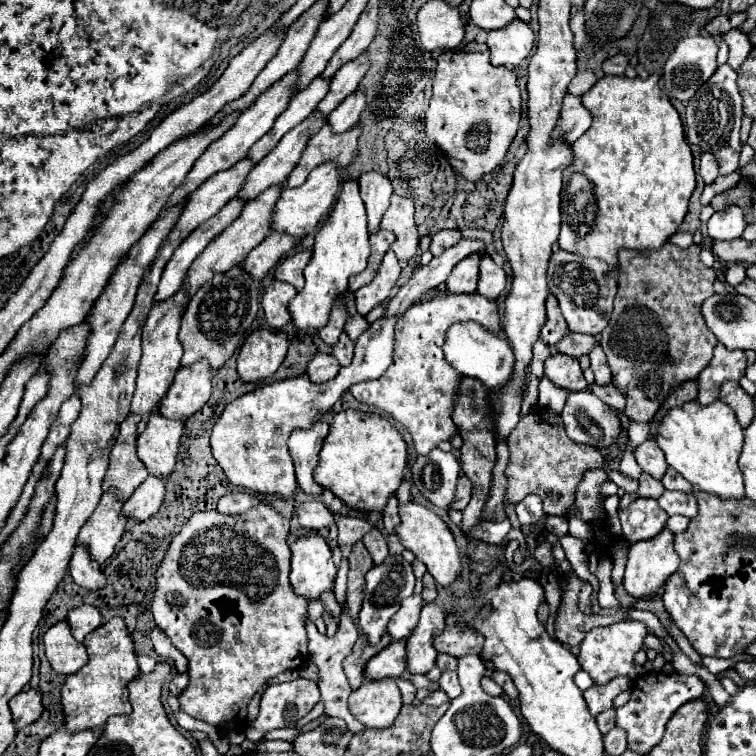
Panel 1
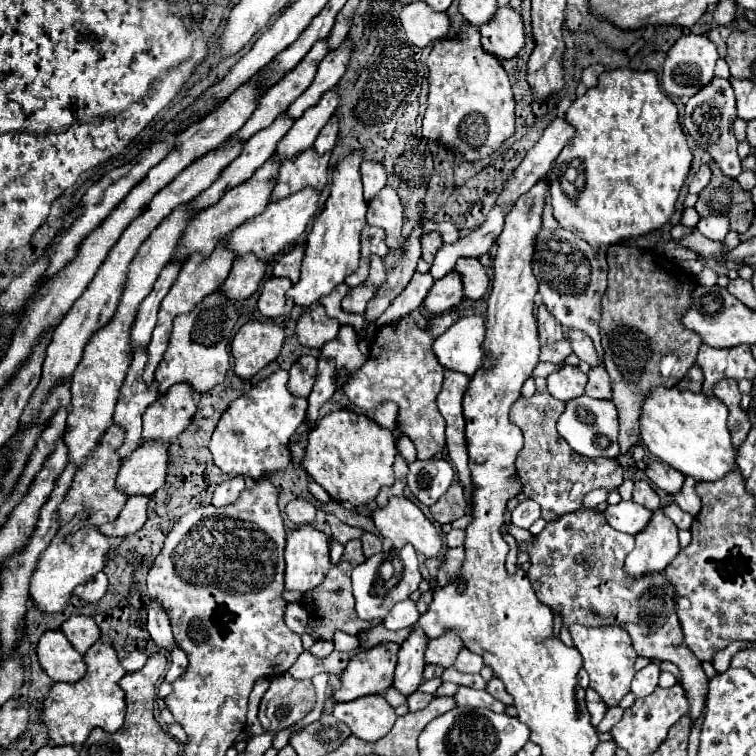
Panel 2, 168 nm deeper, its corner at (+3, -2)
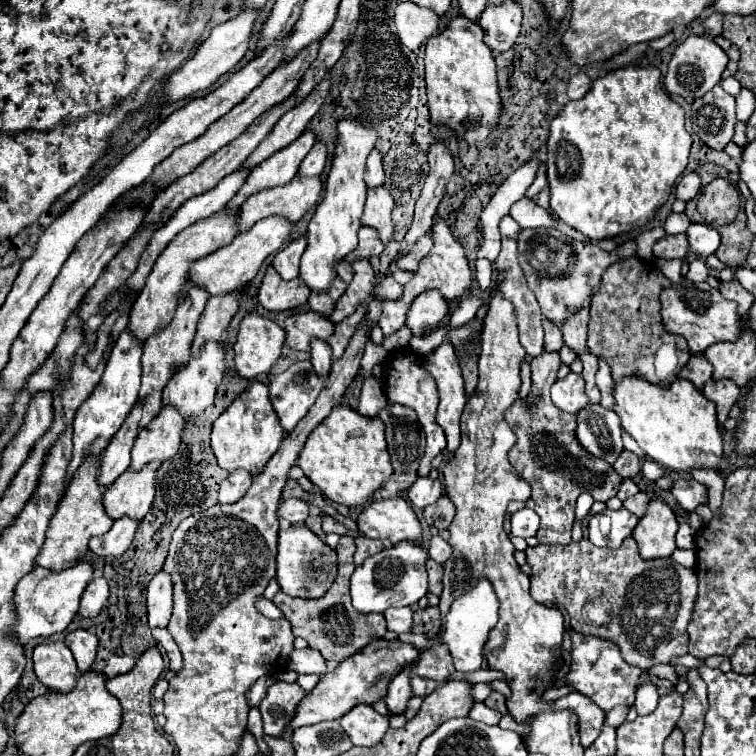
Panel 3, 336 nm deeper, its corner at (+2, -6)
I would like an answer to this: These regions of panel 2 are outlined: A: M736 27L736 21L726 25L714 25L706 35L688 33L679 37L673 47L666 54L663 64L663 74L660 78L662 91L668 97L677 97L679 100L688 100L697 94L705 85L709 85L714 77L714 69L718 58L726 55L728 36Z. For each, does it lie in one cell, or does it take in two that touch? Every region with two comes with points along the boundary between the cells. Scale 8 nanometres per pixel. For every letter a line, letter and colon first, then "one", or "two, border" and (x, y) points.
A: two, border (706, 34), (716, 45), (719, 57)

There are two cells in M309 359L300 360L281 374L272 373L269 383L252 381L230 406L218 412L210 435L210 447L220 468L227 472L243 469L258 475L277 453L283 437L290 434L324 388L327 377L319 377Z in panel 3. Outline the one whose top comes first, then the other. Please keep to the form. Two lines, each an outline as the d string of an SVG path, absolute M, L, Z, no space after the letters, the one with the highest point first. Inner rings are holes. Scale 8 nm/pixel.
M309 359L300 360L291 365L285 372L281 372L281 374L272 373L269 376L269 383L267 384L269 399L271 406L274 407L274 412L278 417L279 426L282 427L284 436L290 434L302 418L306 416L327 382L327 377L316 375L311 363Z
M252 381L230 406L218 412L210 435L210 447L220 468L227 472L243 469L258 475L281 446L284 433L271 406L267 384Z

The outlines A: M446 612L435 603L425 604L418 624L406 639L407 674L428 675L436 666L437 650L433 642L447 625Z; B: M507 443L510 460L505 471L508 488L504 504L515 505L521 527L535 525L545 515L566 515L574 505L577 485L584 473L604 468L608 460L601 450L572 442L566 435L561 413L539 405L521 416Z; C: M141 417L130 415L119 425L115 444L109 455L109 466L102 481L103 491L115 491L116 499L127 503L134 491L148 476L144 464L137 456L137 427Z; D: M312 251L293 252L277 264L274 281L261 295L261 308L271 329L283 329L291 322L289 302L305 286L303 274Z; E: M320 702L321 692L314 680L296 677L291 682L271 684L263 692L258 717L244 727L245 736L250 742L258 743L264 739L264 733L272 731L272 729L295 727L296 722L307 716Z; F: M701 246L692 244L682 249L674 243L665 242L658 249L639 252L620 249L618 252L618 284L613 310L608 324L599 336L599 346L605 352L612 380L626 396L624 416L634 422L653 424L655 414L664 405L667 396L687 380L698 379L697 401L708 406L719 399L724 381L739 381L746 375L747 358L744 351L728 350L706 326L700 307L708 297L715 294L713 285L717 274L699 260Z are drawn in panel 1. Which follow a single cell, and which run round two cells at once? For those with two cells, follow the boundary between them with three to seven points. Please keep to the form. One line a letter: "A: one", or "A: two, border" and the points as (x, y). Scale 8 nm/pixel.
A: one
B: two, border (514, 504), (528, 494), (536, 494), (542, 502), (544, 515)
C: one
D: two, border (274, 279), (287, 281), (297, 290)
E: one
F: two, border (718, 342), (712, 350), (709, 362), (699, 372), (696, 376), (697, 378)

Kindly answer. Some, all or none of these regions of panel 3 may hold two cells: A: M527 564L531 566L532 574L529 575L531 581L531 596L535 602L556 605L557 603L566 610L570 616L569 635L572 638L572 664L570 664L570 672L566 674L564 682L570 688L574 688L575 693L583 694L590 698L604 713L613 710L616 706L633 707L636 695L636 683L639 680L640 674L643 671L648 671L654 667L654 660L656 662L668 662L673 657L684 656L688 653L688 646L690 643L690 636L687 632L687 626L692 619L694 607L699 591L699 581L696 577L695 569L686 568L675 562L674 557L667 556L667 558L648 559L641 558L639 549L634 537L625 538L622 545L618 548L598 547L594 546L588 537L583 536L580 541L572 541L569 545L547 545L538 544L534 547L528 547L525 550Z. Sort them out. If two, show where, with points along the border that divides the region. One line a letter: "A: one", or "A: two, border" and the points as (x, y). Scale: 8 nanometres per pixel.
A: two, border (570, 629), (611, 641), (619, 649), (621, 657), (627, 663), (638, 667), (642, 671)

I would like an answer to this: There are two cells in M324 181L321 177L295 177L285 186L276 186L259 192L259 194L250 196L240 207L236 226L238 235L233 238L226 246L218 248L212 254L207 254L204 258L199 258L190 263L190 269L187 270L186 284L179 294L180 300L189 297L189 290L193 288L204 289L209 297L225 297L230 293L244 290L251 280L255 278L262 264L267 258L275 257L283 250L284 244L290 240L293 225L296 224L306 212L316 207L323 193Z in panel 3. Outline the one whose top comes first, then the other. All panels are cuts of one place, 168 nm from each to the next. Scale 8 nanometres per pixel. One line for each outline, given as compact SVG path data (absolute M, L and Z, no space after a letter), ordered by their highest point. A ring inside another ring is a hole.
M295 177L285 186L276 186L250 196L240 207L236 226L239 233L250 230L250 227L262 218L279 216L285 218L292 225L296 224L306 212L316 207L323 193L324 181L321 177Z
M279 216L257 220L250 230L238 233L226 246L190 263L186 284L179 294L180 300L189 297L189 290L193 288L204 289L209 297L225 297L230 293L244 290L245 286L257 276L266 259L270 256L275 257L283 250L284 244L290 240L292 230L292 223Z

